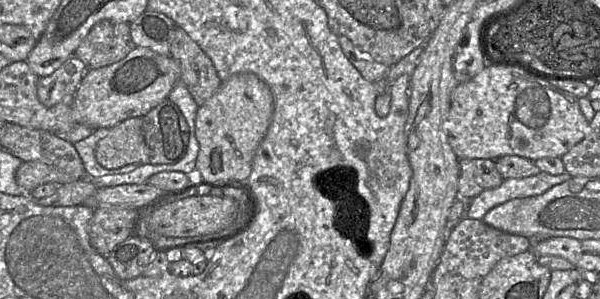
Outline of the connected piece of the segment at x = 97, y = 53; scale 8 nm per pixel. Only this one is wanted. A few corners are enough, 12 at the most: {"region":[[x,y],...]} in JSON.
{"region":[[96,23],[75,51],[87,69],[136,47],[128,23]]}

